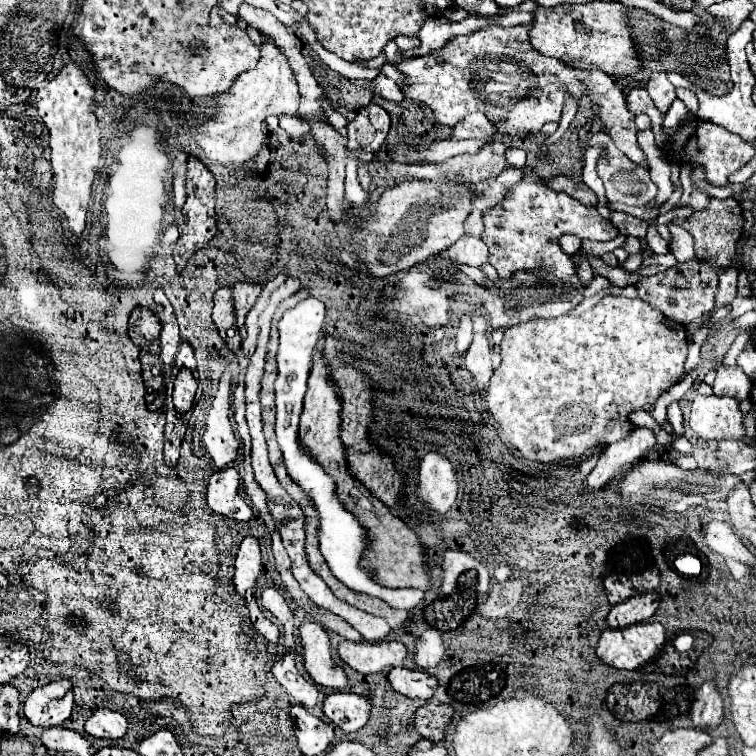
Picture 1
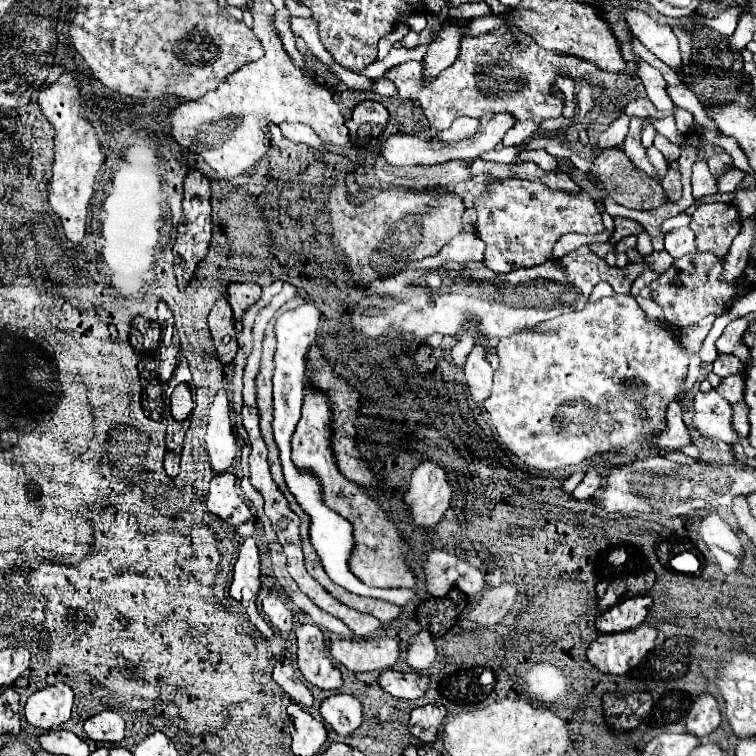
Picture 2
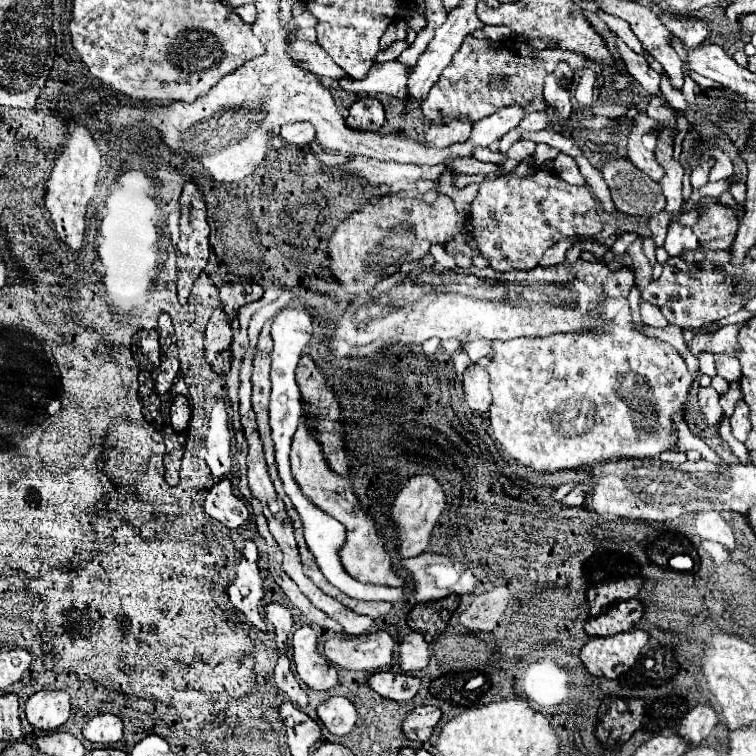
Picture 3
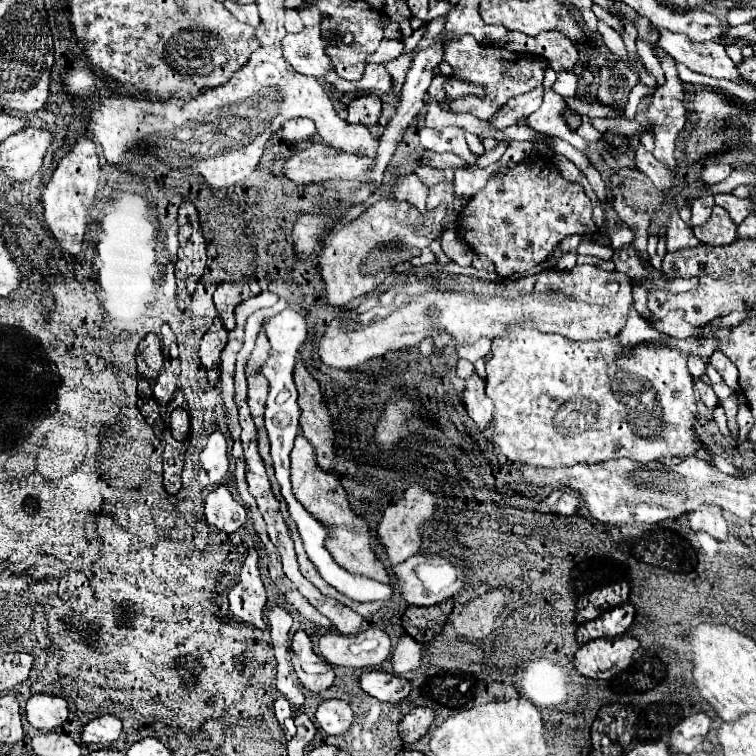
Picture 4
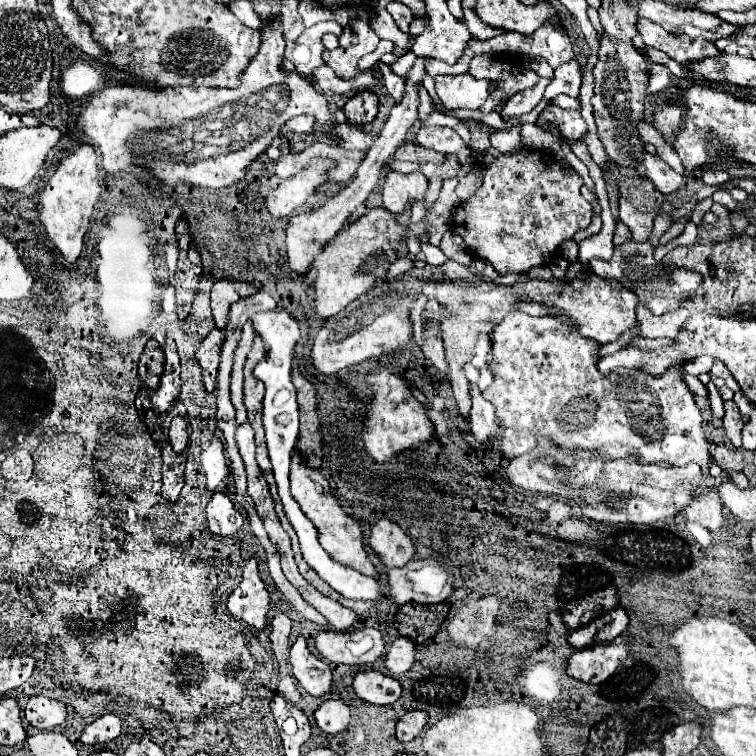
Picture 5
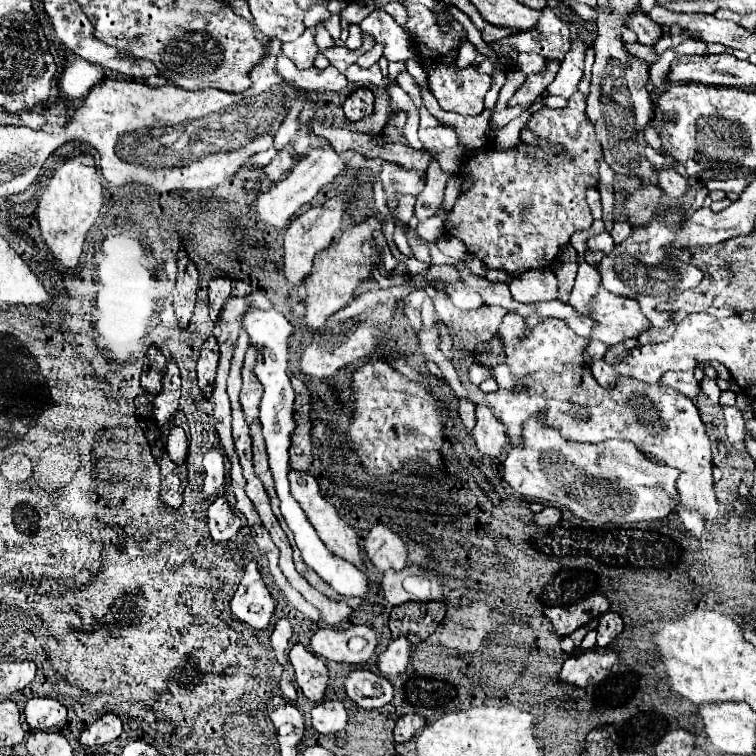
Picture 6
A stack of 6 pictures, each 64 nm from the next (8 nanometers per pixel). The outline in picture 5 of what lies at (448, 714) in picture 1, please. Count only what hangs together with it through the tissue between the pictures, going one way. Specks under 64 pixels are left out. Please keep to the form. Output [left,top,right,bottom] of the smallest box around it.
[396,710,428,742]

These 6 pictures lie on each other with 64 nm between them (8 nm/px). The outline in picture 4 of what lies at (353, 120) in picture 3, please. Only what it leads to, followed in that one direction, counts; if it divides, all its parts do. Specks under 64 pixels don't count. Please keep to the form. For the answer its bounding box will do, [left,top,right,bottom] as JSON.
[348,96,380,126]

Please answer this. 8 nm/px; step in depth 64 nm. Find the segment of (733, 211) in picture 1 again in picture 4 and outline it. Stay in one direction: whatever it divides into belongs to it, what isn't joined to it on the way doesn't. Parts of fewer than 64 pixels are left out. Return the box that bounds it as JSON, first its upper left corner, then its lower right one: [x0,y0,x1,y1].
[694,206,736,246]

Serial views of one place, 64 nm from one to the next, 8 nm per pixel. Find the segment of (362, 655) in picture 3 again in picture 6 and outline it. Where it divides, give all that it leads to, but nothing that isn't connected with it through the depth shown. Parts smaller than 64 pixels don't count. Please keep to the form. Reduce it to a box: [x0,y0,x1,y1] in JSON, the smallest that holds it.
[310,626,376,664]

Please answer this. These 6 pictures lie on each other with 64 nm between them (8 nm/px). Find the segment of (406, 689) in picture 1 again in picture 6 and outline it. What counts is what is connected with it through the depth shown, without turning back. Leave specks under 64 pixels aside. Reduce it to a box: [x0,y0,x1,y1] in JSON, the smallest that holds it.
[344,670,392,710]

